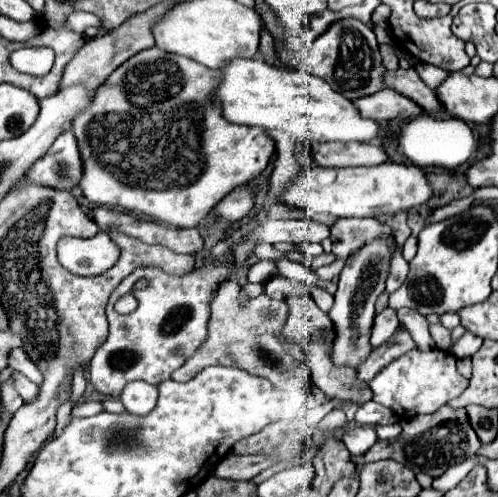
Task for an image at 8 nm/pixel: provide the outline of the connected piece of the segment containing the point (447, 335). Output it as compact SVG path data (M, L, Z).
M431 324L429 330L431 330L431 338L433 338L437 348L441 348L441 350L449 350L451 348L451 332L445 326Z

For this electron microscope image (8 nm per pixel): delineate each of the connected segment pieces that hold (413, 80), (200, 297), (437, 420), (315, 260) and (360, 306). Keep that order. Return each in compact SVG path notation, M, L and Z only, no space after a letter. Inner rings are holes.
M415 68L389 70L385 74L385 86L395 92L401 92L403 96L409 96L415 104L419 104L429 114L441 110L441 104L437 104L437 96L433 96L433 90L421 82Z
M215 264L199 266L183 276L165 274L165 270L155 266L143 266L137 268L137 272L131 272L131 276L125 278L109 298L109 336L97 348L95 356L89 362L93 386L105 396L121 396L123 388L129 382L143 380L157 386L163 380L169 380L171 374L205 344L209 336L207 324L211 316L213 294L235 274L237 272L233 268ZM139 278L149 280L149 286L145 290L133 288ZM125 294L133 294L139 302L139 308L127 316L121 316L115 312L113 306Z
M441 406L433 414L423 414L423 416L411 418L411 420L405 420L403 432L397 440L377 440L365 454L351 456L351 462L357 468L361 468L367 462L395 460L395 462L401 462L403 466L411 468L415 474L427 472L433 478L437 478L449 466L475 456L479 448L481 448L481 442L477 440L477 434L469 426L465 410L453 410L449 406Z
M323 252L323 254L318 256L305 256L303 260L307 260L307 258L310 258L311 269L314 271L331 264L331 262L335 262L335 256L331 256L331 252L329 252L329 254L325 254L325 252Z
M373 242L365 248L353 252L349 264L339 274L339 290L335 294L333 308L329 310L329 318L333 322L333 346L329 350L329 358L335 366L351 366L359 368L371 354L371 326L375 318L375 300L385 290L385 276L389 266L389 248L385 242Z

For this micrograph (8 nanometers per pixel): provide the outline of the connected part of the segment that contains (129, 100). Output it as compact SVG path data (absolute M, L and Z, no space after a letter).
M157 46L123 62L111 78L97 88L93 102L73 120L73 134L83 160L79 188L85 198L101 206L143 212L169 226L193 228L233 188L261 176L275 152L275 142L265 128L239 126L223 118L221 104L211 94L217 80L219 70L205 68L195 60L165 52Z

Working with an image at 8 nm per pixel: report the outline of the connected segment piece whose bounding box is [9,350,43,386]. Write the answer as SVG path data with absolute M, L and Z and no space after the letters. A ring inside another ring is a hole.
M13 350L11 356L9 356L9 364L21 372L23 376L27 376L31 382L35 382L37 386L41 386L43 382L43 376L41 376L41 370L37 368L37 364L23 352L23 350Z

